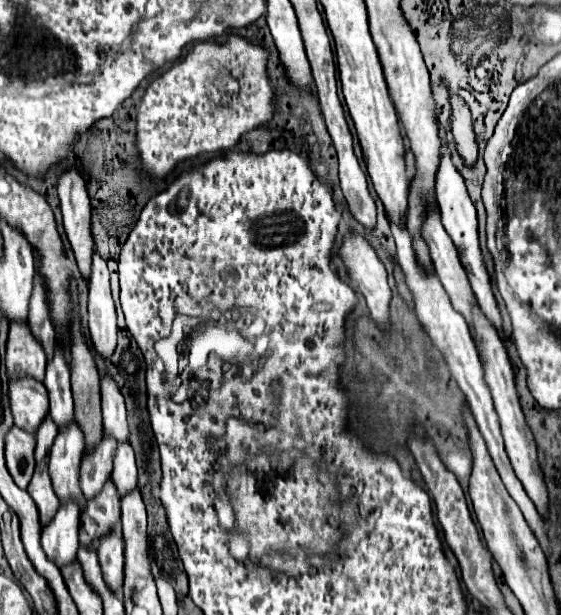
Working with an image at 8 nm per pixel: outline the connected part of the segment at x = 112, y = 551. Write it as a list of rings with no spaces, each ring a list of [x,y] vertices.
[[[118,531],[102,537],[98,545],[98,561],[100,561],[100,569],[110,591],[120,593],[122,581],[124,581],[124,573],[122,573],[124,545],[122,545],[122,537]]]

